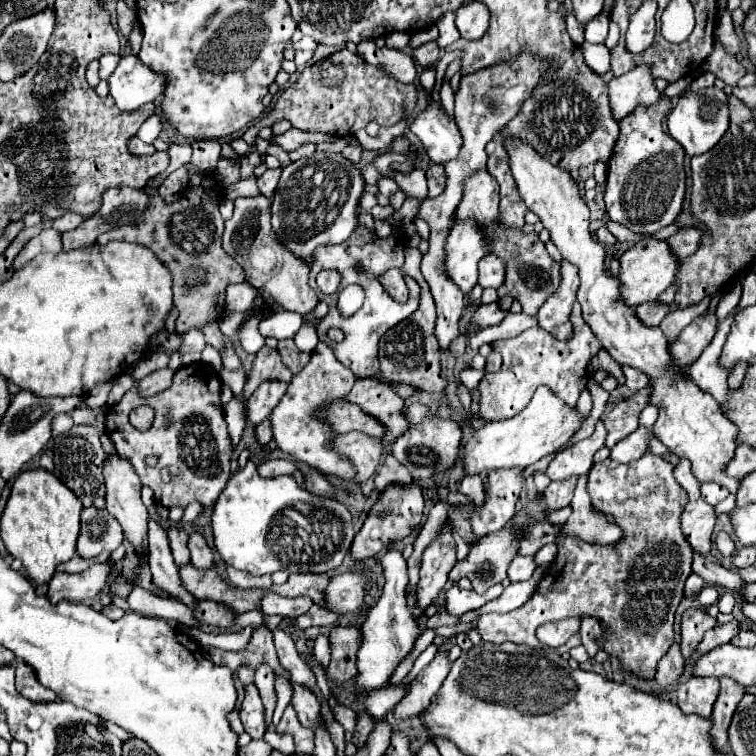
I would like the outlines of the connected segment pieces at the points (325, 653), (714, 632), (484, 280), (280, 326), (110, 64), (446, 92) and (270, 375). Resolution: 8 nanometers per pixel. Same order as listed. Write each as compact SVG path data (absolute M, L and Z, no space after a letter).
M319 636L313 646L313 652L316 660L326 668L331 660L331 649L328 637L323 636L322 640L321 636Z
M731 621L731 623L727 623L727 625L715 625L711 631L707 631L705 633L705 637L703 637L703 641L697 645L697 653L709 653L711 649L715 649L715 647L719 647L719 645L723 645L723 643L729 643L731 641L731 637L735 635L739 631L739 621Z
M493 253L491 255L485 255L481 261L479 261L479 285L483 289L487 287L501 287L505 281L505 265L499 257L495 257Z
M279 309L277 313L271 313L271 317L265 317L259 323L259 333L263 337L273 337L277 341L281 339L291 339L303 325L303 319L299 313L289 313Z
M103 55L99 59L99 63L101 63L101 69L99 69L101 79L107 79L115 71L115 67L119 65L119 61L121 61L121 55Z
M444 81L440 89L440 98L447 113L454 118L454 95L450 81Z
M263 347L253 361L253 367L249 371L243 395L249 399L251 393L263 383L263 381L283 381L283 383L291 383L293 373L283 365L277 349L269 349Z

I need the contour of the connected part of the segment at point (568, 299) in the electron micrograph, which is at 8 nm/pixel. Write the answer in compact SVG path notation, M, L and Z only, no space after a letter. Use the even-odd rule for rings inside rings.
M563 259L561 285L537 313L539 327L559 341L567 341L573 337L573 323L569 321L569 315L577 299L577 289L579 289L579 271L575 265L571 265L571 261Z

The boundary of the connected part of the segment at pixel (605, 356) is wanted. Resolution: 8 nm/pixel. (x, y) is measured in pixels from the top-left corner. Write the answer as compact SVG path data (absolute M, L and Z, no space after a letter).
M603 348L590 360L588 369L589 371L603 369L609 374L613 375L617 379L619 385L625 384L622 365L617 363Z

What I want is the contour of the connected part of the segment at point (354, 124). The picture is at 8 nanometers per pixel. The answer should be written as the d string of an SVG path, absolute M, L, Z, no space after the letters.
M343 49L307 67L295 83L287 85L285 93L281 93L271 113L263 115L244 132L242 138L248 145L252 145L263 128L271 127L279 119L291 121L291 125L301 131L327 133L331 137L349 137L355 131L365 129L369 121L375 121L381 127L389 127L403 119L409 119L415 109L415 103L415 83L405 85L393 81L391 77L385 77L381 71L373 69L373 65L365 63L365 59L357 53Z

